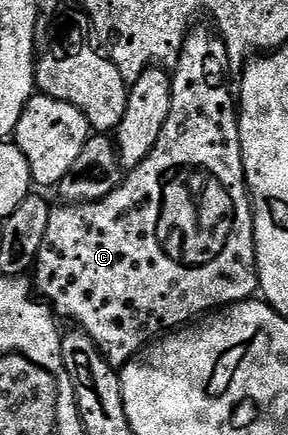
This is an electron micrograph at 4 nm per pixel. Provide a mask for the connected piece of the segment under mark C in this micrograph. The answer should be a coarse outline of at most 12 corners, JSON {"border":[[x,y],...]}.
{"border":[[192,24],[171,114],[56,204],[33,285],[109,364],[259,289],[233,62]]}

